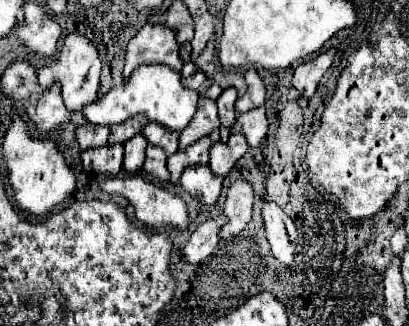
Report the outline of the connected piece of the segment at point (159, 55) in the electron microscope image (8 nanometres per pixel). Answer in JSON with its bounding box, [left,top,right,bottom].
[124,24,182,78]

